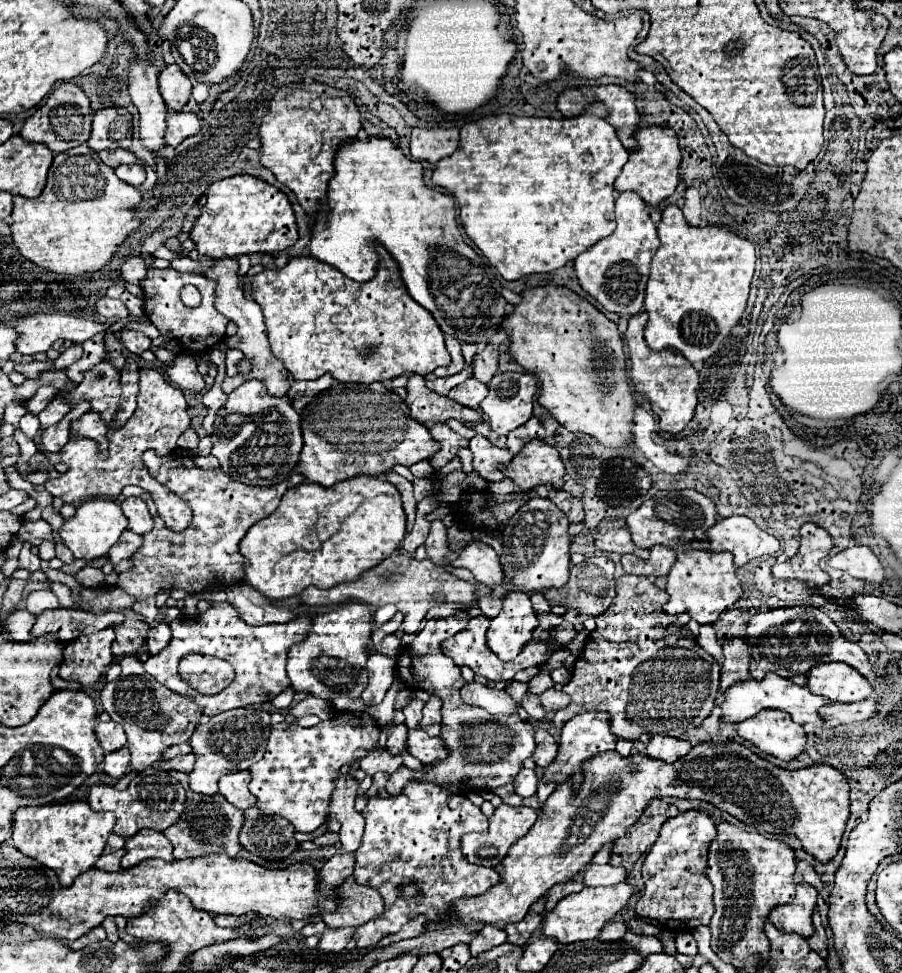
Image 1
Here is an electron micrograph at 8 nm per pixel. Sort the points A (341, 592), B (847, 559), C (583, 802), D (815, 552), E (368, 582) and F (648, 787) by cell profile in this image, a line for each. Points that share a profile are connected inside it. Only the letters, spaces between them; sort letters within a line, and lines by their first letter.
A E
B
C F
D

